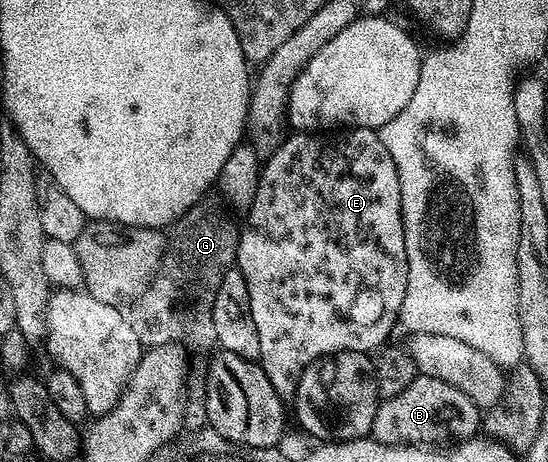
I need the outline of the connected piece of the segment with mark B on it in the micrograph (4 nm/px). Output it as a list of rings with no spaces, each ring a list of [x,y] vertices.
[[[420,374],[390,400],[381,400],[373,419],[372,439],[390,446],[437,446],[440,440],[464,442],[479,428],[479,409],[476,404],[454,387]]]

